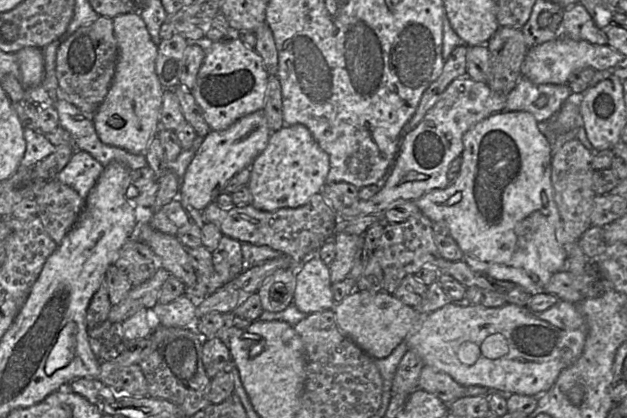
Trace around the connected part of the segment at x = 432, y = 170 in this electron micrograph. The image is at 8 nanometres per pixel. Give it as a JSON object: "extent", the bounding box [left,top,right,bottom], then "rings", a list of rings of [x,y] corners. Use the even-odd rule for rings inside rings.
{"extent":[338,75,506,218],"rings":[[[468,75],[454,79],[421,122],[402,136],[400,150],[378,193],[368,200],[360,199],[357,205],[345,208],[338,213],[339,218],[382,215],[397,200],[415,201],[433,189],[446,188],[449,185],[447,173],[450,164],[461,156],[464,149],[464,133],[491,115],[505,111],[506,97],[492,91],[487,83],[474,81]],[[410,171],[423,175],[424,179],[406,181],[406,175]]]}

